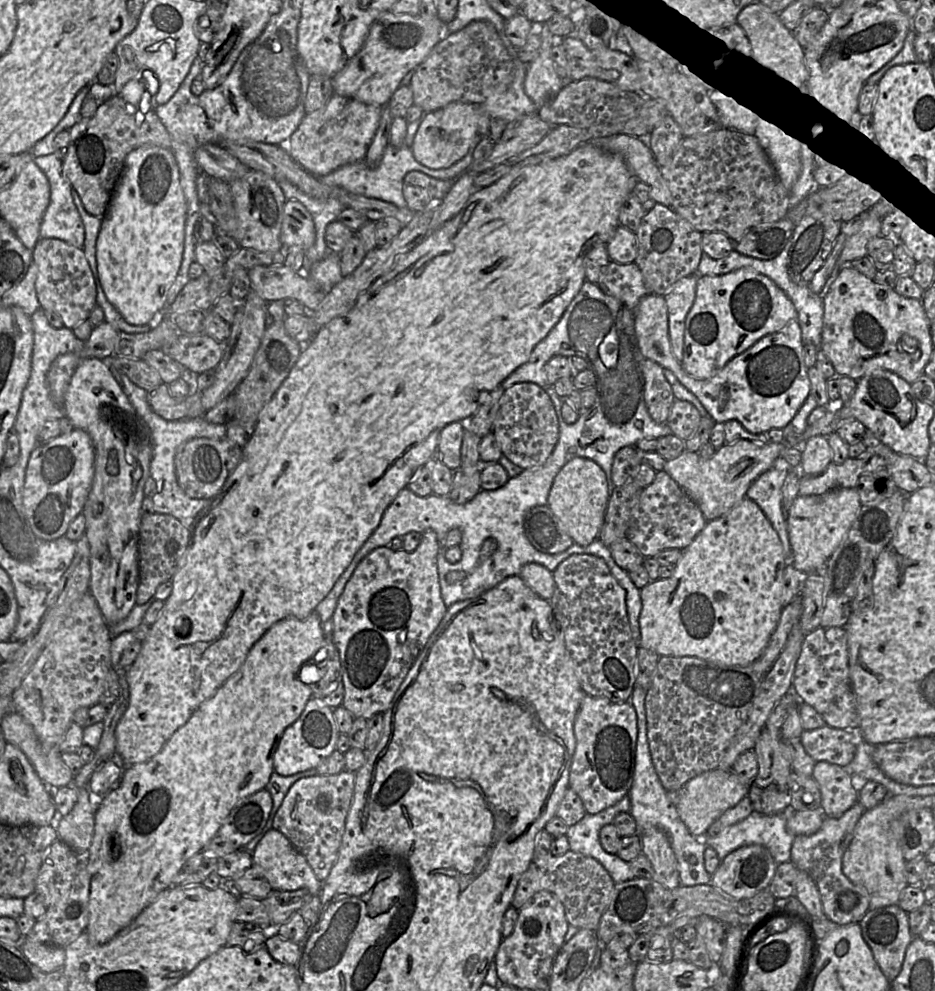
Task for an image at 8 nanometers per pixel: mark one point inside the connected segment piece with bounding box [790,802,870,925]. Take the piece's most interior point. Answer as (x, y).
(820, 855)

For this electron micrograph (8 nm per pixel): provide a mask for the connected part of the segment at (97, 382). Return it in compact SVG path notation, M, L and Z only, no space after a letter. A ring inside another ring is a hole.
M85 358L77 366L64 395L64 410L74 428L89 434L95 449L94 478L82 513L86 520L85 535L90 545L90 592L106 623L111 626L125 619L136 605L141 505L153 455L151 430L138 415L109 368L97 358Z

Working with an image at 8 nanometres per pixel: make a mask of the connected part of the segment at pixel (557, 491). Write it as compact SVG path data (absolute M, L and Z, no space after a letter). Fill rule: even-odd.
M575 457L556 475L548 496L548 506L574 543L588 546L599 537L610 495L603 469L589 458Z

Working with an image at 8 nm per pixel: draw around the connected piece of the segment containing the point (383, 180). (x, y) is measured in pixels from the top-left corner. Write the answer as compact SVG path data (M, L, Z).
M477 135L471 143L470 149L466 154L465 159L462 159L460 163L453 164L448 168L428 168L416 161L411 148L408 147L406 144L403 144L400 147L394 147L393 145L388 143L382 156L382 159L376 168L370 168L365 161L359 161L343 165L337 168L336 170L332 171L331 173L318 178L327 186L341 187L351 193L367 196L370 198L380 199L382 201L392 203L398 206L399 208L408 208L407 202L405 201L402 191L404 178L408 172L420 171L433 178L442 180L455 180L457 177L467 171L471 166L473 162L474 150L479 144L478 139L479 135Z

